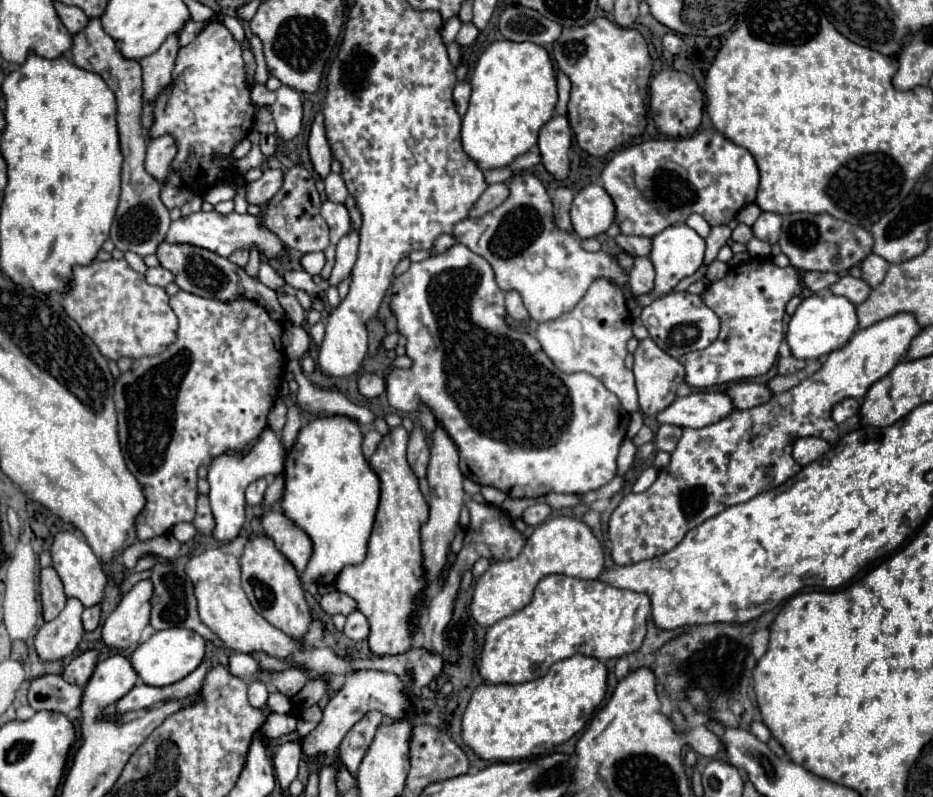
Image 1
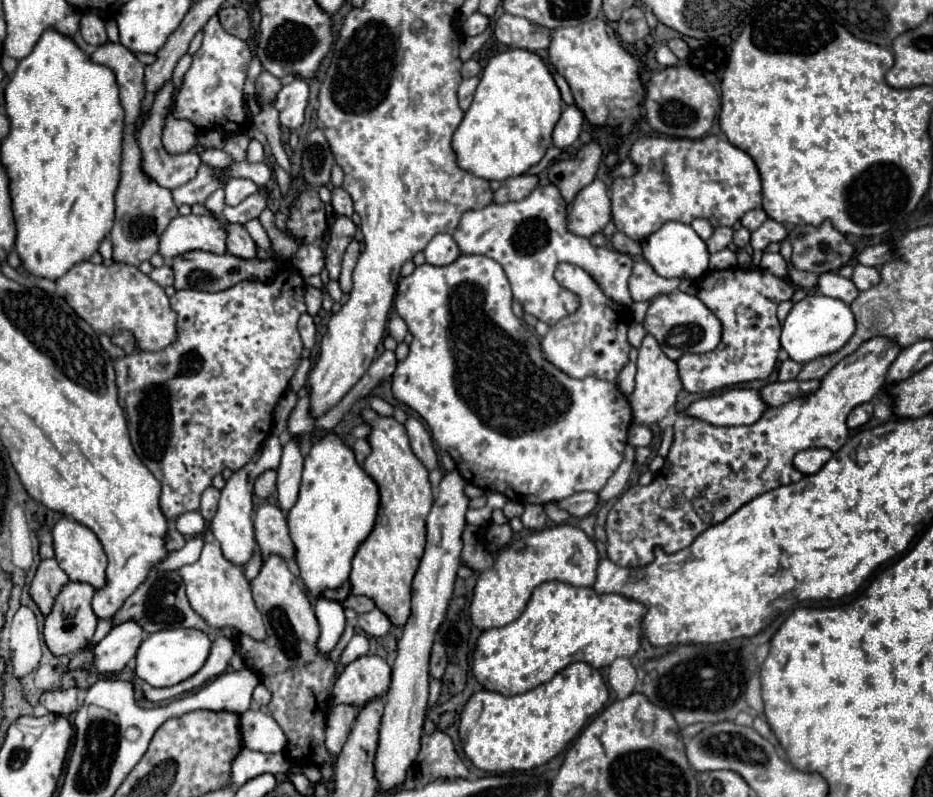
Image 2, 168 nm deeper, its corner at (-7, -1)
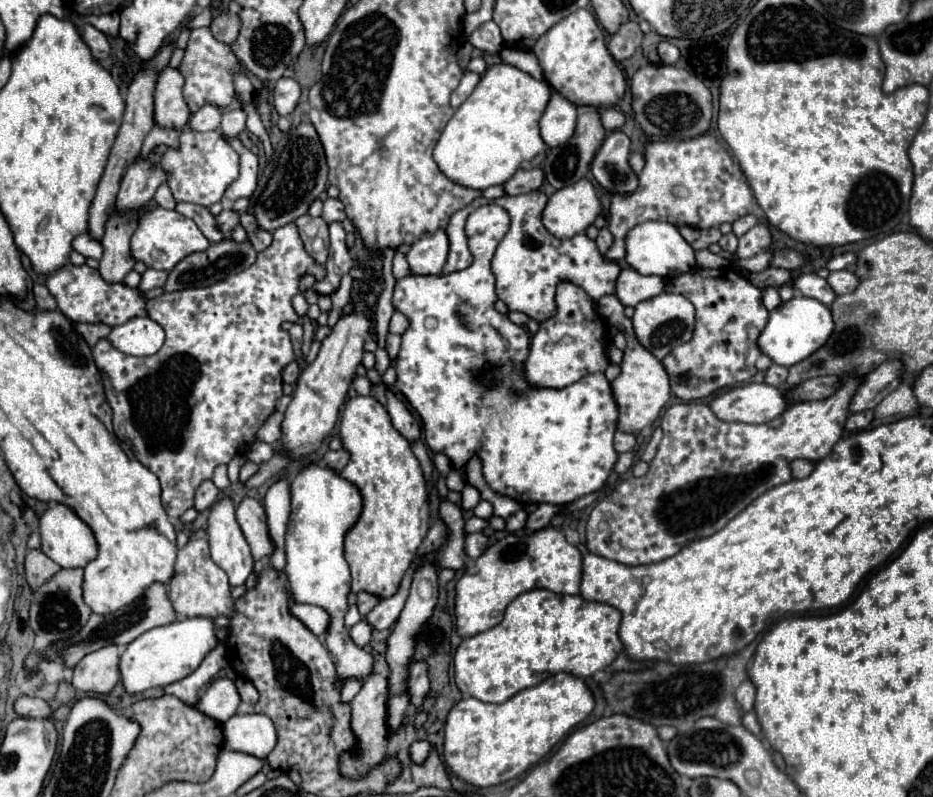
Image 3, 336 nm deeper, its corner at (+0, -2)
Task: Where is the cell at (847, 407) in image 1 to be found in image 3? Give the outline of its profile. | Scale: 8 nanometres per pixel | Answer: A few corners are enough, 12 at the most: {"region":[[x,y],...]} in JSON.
{"region":[[872,411],[850,413],[846,431],[866,429],[872,421]]}

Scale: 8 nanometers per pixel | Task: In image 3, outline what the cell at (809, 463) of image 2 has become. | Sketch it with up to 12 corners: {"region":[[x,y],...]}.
{"region":[[806,459],[790,463],[794,479],[804,479],[814,471],[814,463]]}

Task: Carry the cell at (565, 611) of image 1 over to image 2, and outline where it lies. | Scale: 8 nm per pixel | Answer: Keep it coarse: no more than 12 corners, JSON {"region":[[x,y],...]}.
{"region":[[545,582],[479,636],[471,672],[515,696],[639,650],[643,604]]}

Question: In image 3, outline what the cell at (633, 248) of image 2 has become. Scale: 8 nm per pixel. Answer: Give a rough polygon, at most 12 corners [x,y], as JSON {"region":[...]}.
{"region":[[600,229],[596,245],[600,253],[612,247],[614,237],[608,229]]}

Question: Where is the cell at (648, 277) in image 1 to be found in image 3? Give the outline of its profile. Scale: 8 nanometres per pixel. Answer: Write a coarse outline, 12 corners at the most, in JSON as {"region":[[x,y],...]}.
{"region":[[628,267],[616,281],[622,305],[638,305],[664,291],[664,279]]}

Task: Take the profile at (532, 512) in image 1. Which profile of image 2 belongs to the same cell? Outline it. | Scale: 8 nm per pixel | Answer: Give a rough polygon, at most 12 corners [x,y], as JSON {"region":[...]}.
{"region":[[527,504],[521,522],[541,530],[547,522],[543,506]]}

